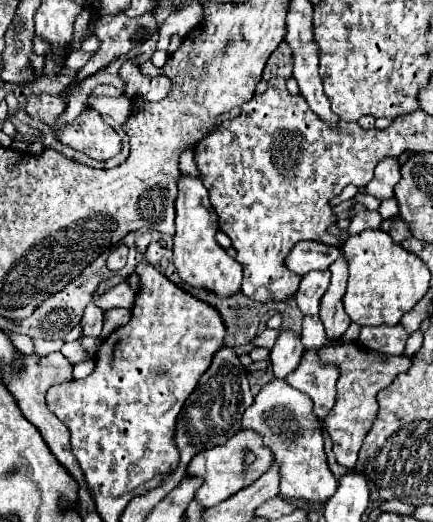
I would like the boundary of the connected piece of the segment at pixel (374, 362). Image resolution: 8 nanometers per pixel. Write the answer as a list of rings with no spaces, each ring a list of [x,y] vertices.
[[[333,343],[323,345],[319,351],[319,359],[329,365],[339,367],[339,381],[337,381],[337,403],[329,417],[325,419],[325,429],[329,431],[333,439],[333,451],[337,457],[337,463],[353,469],[357,461],[359,447],[367,435],[367,431],[373,425],[373,419],[377,415],[377,401],[375,395],[385,389],[399,373],[405,373],[411,367],[411,359],[405,355],[391,357],[391,355],[379,355],[377,351],[369,351],[361,347],[359,343]]]

